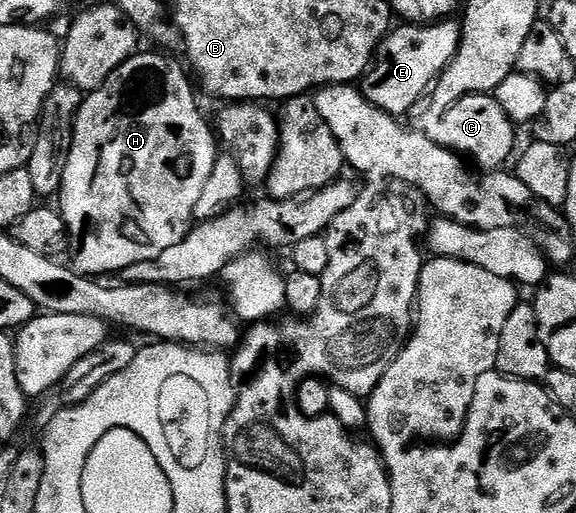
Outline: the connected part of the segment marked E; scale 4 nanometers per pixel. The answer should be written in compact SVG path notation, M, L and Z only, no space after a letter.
M439 20L429 24L402 24L402 27L391 29L390 33L382 39L378 52L360 82L362 95L384 114L402 116L406 114L424 95L433 87L446 65L456 56L458 45L462 43L462 27L454 20Z

